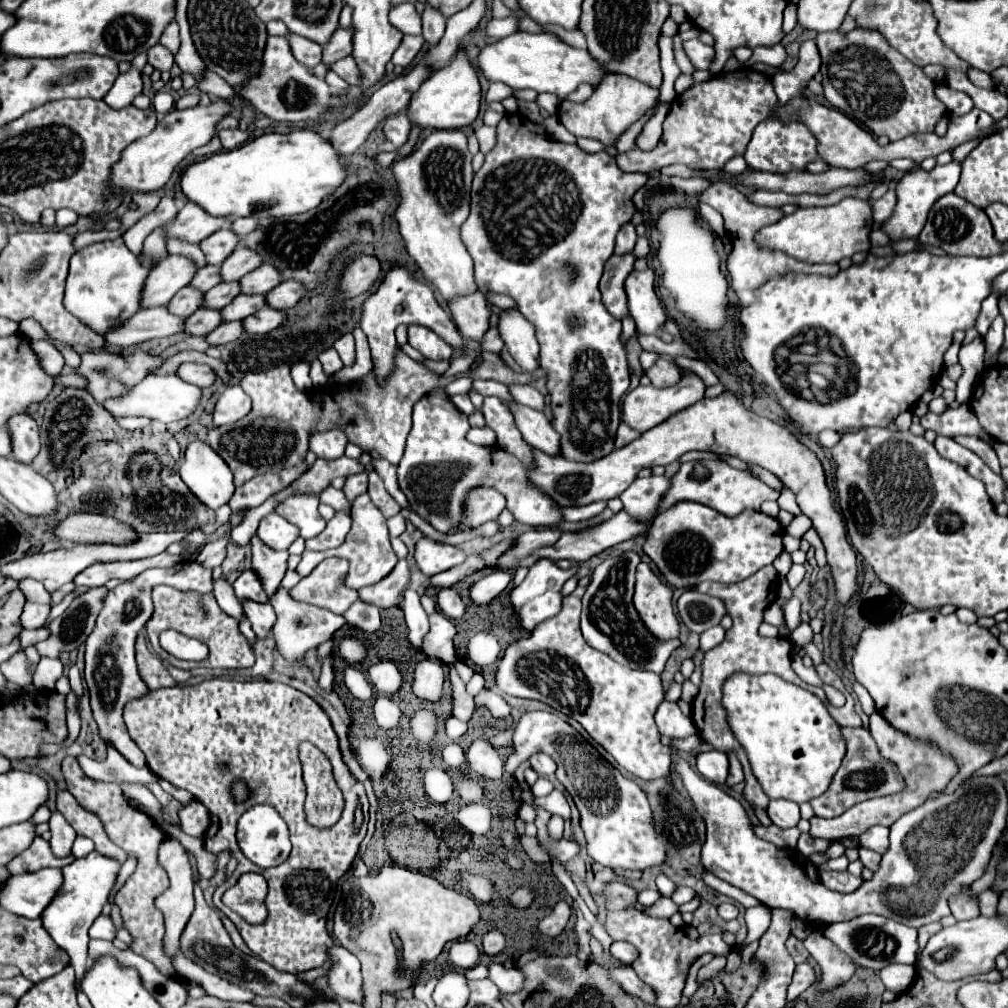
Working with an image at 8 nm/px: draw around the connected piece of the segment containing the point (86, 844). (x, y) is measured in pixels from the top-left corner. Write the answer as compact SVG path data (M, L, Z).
M76 837L76 841L74 841L74 847L72 847L72 855L78 859L78 857L86 857L88 853L92 853L94 851L94 843L92 843L92 839L88 839L88 837Z

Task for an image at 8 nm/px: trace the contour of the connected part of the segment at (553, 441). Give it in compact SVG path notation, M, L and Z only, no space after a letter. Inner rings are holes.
M504 401L504 405L514 415L516 427L522 433L524 441L544 453L558 455L558 433L552 429L550 421L542 411L530 409L518 401Z

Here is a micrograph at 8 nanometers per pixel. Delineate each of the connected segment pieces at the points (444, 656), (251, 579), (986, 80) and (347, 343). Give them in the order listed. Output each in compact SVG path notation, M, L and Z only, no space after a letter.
M440 611L432 613L430 615L430 633L426 635L426 641L424 641L424 653L428 657L442 659L444 663L454 663L456 661L456 651L452 645L454 635L456 635L454 623Z
M254 569L244 571L236 581L234 581L234 591L238 599L252 599L258 603L266 603L268 595L264 591L264 585L260 577L254 573Z
M970 69L968 71L968 79L976 85L976 87L982 87L982 89L996 89L992 77L980 69Z
M344 333L334 343L334 349L338 351L338 355L344 361L344 365L350 365L354 361L354 337L352 337L352 333Z

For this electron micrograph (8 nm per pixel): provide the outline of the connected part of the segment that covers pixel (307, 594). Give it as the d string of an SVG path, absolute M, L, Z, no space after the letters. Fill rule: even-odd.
M324 559L308 577L290 589L290 595L298 601L324 605L334 613L344 613L358 599L358 591L344 585L348 567L348 559Z

